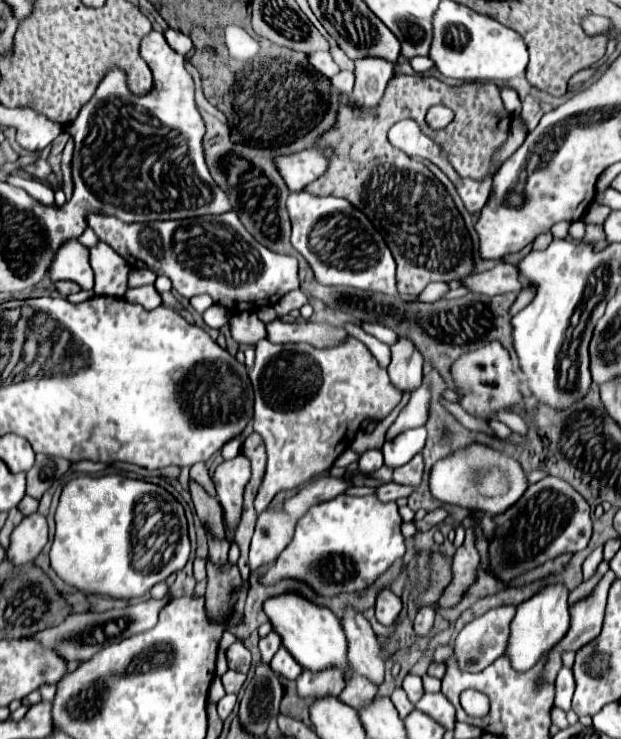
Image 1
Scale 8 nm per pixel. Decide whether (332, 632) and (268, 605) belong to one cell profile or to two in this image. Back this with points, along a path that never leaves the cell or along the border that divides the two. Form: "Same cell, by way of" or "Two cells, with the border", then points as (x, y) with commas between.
Same cell, by way of (303, 633)

